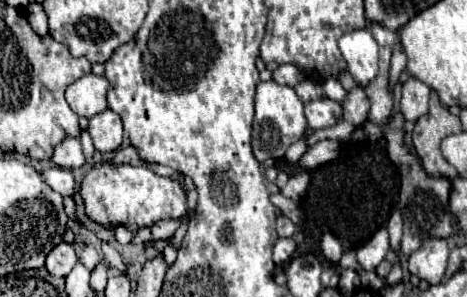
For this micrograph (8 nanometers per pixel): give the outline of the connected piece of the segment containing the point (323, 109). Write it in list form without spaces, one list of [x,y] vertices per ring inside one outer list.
[[[314,99],[306,103],[306,119],[310,129],[326,129],[334,127],[344,113],[344,103],[342,101],[332,101],[332,99]]]

